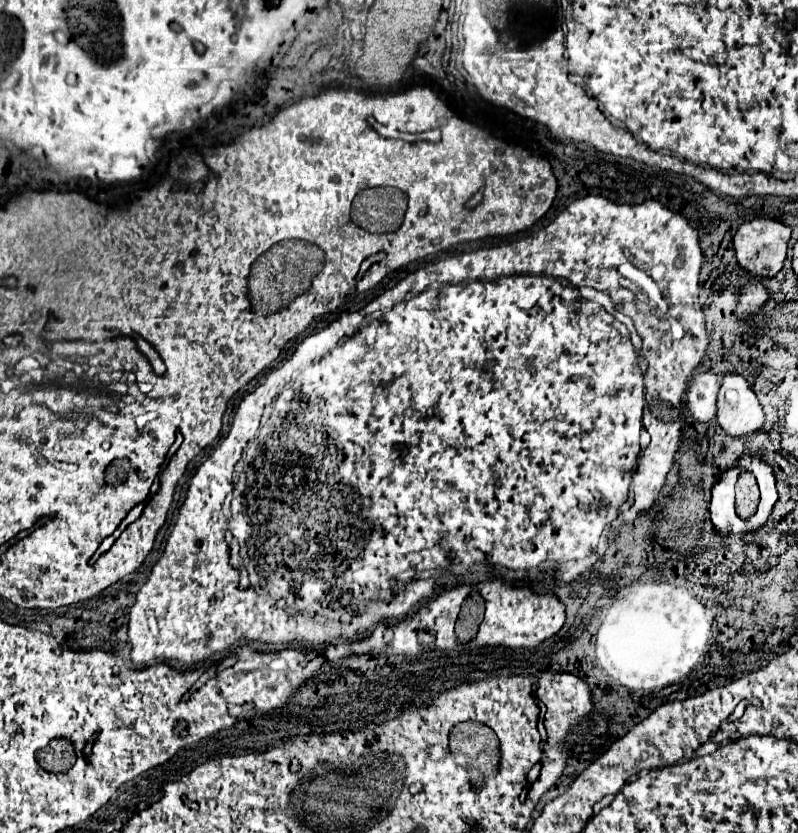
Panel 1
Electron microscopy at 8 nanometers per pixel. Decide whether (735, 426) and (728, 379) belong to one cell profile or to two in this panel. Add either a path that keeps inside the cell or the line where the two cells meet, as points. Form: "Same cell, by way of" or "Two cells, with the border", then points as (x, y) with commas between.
Same cell, by way of (741, 390)

